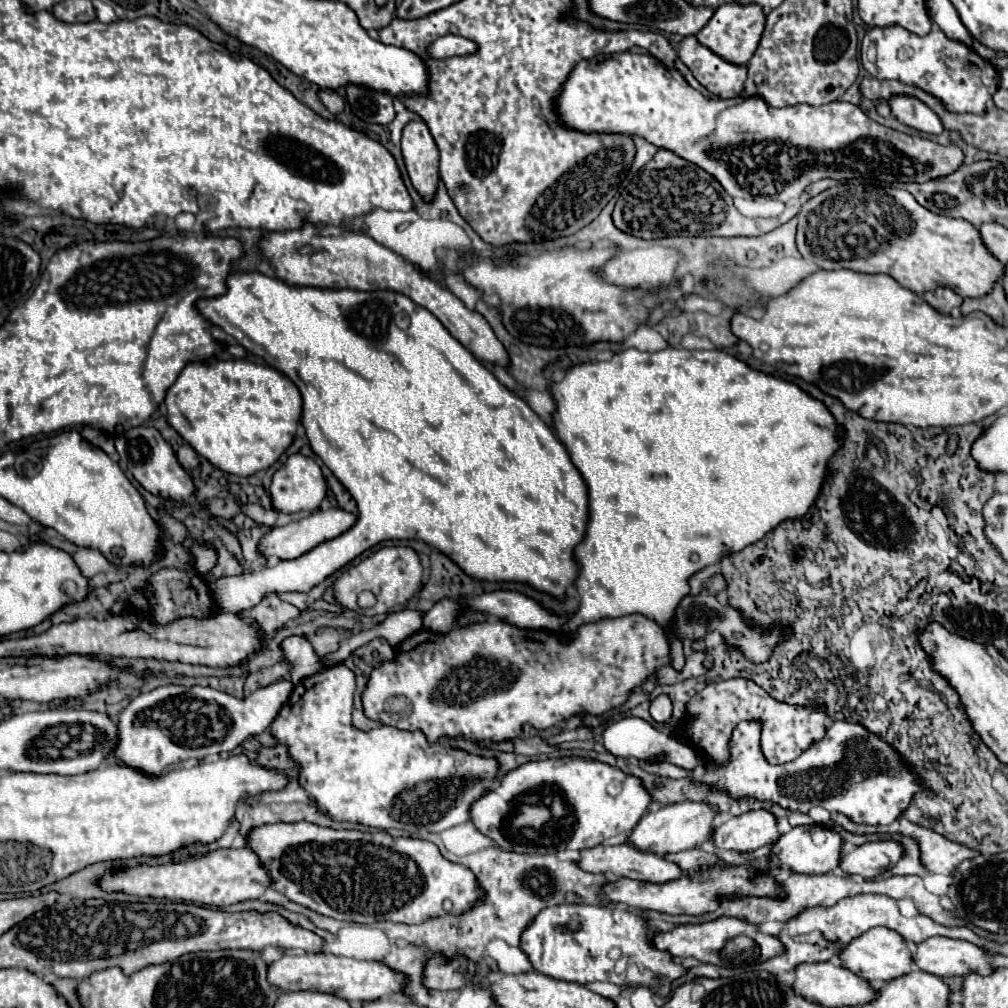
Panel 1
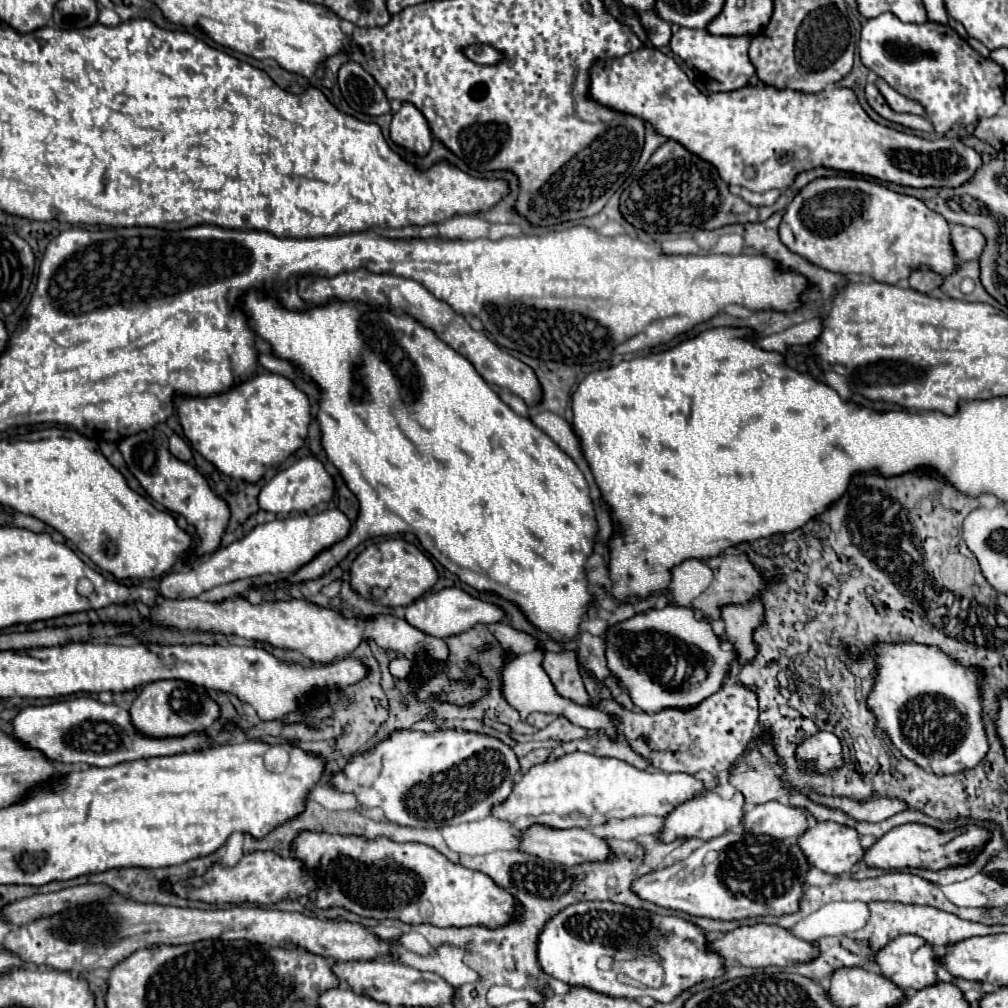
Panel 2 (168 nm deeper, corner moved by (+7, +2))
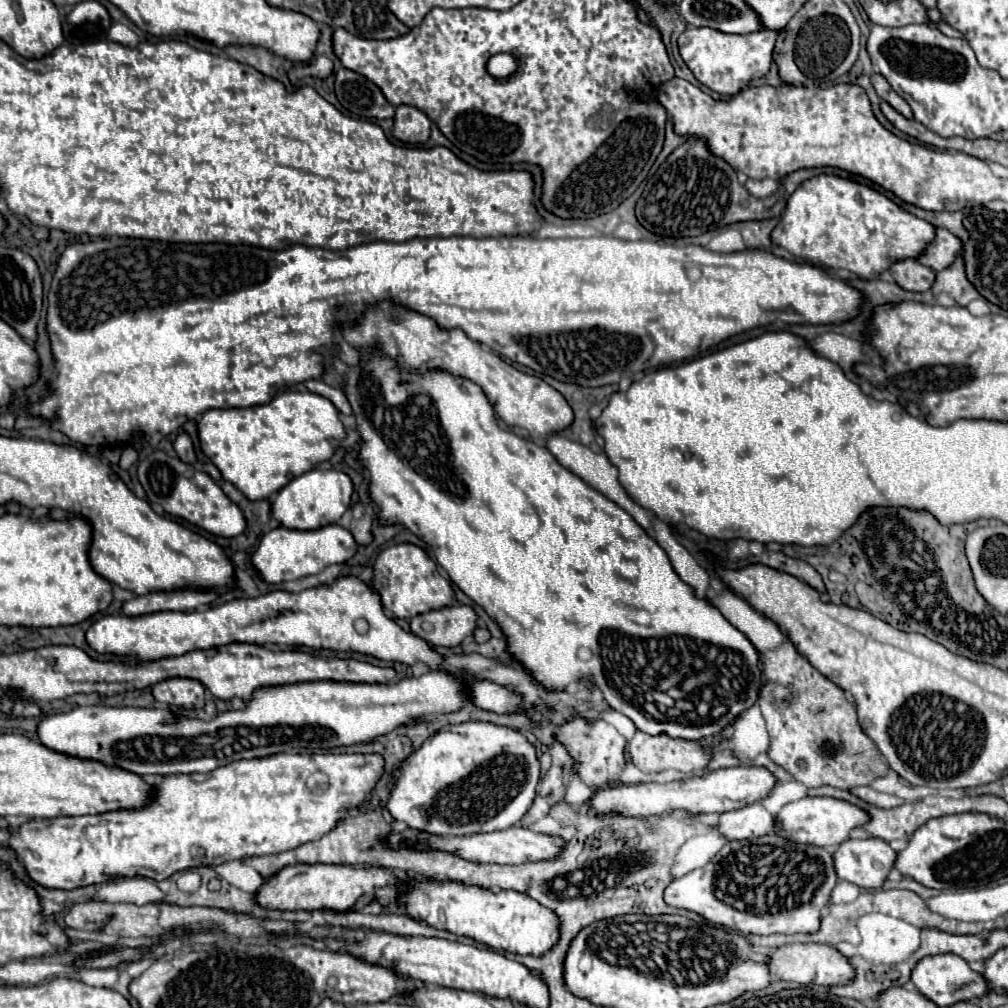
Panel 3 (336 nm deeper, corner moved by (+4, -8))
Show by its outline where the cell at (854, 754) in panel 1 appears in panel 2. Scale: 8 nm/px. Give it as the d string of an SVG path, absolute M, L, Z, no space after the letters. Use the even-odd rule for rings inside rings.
M820 732L798 746L798 758L804 762L814 762L818 772L828 772L842 766L840 742L830 732Z

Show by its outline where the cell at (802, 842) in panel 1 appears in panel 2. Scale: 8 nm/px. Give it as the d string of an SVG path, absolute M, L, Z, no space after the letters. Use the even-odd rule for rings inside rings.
M816 822L798 838L798 846L808 854L812 866L830 872L846 874L864 860L866 848L860 844L860 834L836 822Z

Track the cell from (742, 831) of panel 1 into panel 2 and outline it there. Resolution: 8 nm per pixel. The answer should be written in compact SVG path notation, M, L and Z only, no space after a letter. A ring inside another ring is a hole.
M776 800L758 804L754 810L744 814L746 830L754 834L768 834L772 838L792 838L802 836L808 830L810 812L798 806L786 806Z

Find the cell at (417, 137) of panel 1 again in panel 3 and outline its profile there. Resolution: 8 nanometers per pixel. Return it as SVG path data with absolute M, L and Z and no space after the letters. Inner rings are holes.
M397 106L393 136L403 144L425 144L431 136L431 120L413 106Z

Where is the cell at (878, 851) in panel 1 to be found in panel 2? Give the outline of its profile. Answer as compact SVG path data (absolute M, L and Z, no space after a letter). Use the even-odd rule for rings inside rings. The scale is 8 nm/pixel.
M902 824L892 828L886 836L882 836L872 848L868 848L864 860L868 866L876 866L882 870L900 870L900 868L924 868L924 870L944 870L952 866L970 864L990 842L990 832L982 826L970 824L958 830L938 830L928 824Z

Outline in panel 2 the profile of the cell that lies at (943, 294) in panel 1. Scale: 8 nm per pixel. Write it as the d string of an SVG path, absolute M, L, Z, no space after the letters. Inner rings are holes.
M922 268L922 270L914 270L914 272L910 274L908 282L910 282L910 288L914 288L914 290L918 290L918 292L928 292L928 290L940 286L942 276L936 274L936 272L932 272L932 270Z

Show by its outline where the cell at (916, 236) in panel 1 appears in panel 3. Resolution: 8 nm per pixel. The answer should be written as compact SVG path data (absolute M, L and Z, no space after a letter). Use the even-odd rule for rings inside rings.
M827 174L803 182L791 194L781 222L771 232L771 240L795 258L823 268L845 268L861 280L873 280L875 274L887 272L899 260L917 260L933 238L933 224L905 212L885 194Z

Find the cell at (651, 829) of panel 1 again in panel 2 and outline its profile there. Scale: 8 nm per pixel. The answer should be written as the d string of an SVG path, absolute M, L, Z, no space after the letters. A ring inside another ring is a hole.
M699 772L697 776L700 779L703 779L704 787L706 788L704 798L694 798L692 802L684 802L684 804L676 806L674 812L668 814L666 824L664 824L664 830L660 832L660 836L662 836L664 842L672 842L672 840L676 840L676 838L684 838L684 836L696 836L696 838L700 838L700 840L710 840L710 838L716 838L716 836L726 834L726 832L730 832L730 830L734 830L734 828L740 826L740 822L742 822L742 818L744 818L744 796L742 796L742 794L740 794L740 792L730 783L727 783L726 790L720 787L720 784L715 782L712 774Z

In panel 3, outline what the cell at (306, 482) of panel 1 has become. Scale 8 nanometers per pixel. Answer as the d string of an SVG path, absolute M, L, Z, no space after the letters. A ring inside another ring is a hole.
M309 470L297 478L293 478L287 486L283 486L277 492L277 496L271 504L271 514L285 528L315 530L325 524L337 522L343 516L343 512L349 508L351 494L353 494L353 484L347 474L335 472L335 470Z

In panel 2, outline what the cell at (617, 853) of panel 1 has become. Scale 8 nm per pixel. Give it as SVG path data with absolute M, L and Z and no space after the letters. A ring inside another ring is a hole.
M532 824L526 830L522 830L518 834L518 850L544 858L548 862L558 862L558 864L566 864L566 866L574 866L574 864L582 864L582 862L594 862L600 858L608 858L610 848L606 844L604 838L598 838L582 828L566 828L566 830L558 830L558 828L550 828L550 826L542 826L542 824Z

